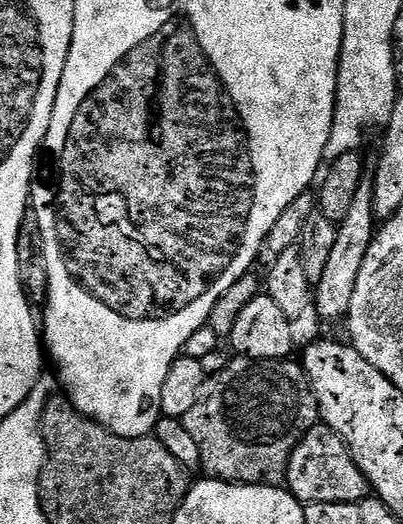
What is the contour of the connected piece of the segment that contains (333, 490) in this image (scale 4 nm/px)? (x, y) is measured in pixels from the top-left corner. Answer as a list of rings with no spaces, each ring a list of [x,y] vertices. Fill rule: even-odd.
[[[323,424],[310,428],[310,432],[306,432],[303,440],[294,448],[288,465],[286,486],[302,504],[350,504],[362,502],[370,494],[366,476],[362,476],[362,468],[354,464],[354,456],[350,456],[348,445],[344,443],[342,436]]]

